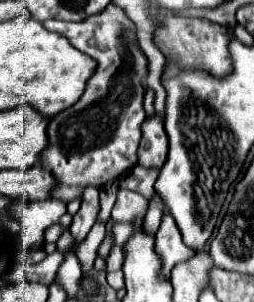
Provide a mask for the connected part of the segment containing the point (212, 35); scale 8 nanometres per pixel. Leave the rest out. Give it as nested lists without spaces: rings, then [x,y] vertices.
[[[167,16],[163,24],[155,30],[155,44],[165,56],[173,56],[175,60],[181,60],[187,68],[201,66],[215,76],[227,76],[231,62],[229,62],[229,48],[227,40],[233,36],[233,30],[227,26],[213,24],[209,20],[199,20],[199,18],[177,18],[177,16]]]

